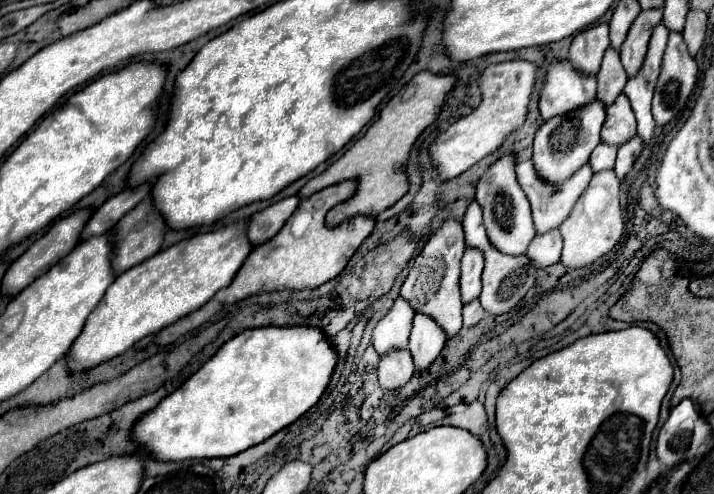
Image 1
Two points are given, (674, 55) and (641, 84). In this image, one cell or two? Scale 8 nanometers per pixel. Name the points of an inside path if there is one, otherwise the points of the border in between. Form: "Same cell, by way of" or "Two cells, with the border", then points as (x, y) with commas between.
Two cells, with the border (657, 126), (651, 112), (651, 102), (653, 101), (653, 94), (661, 71), (661, 62), (666, 50), (669, 30)

